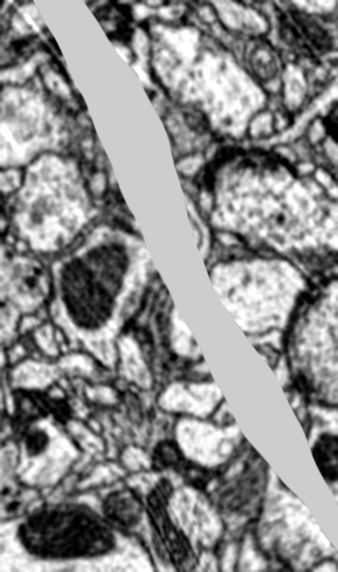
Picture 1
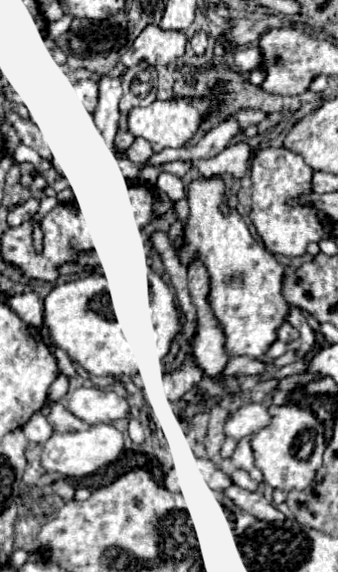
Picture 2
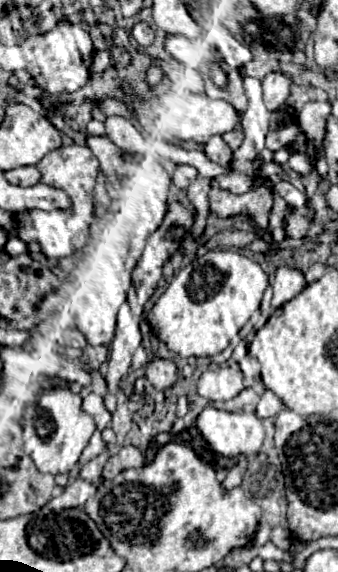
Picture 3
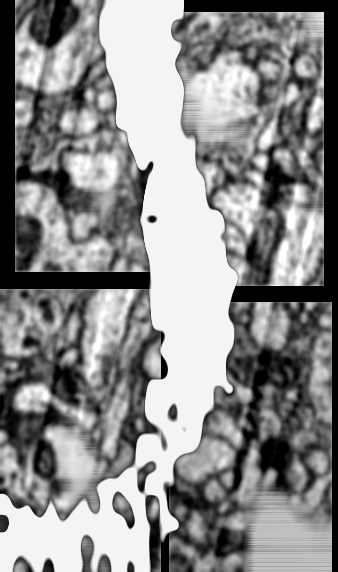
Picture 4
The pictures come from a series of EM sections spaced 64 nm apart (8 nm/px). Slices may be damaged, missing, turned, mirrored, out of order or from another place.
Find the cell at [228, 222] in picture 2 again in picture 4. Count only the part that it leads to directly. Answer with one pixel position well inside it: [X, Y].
[294, 263]

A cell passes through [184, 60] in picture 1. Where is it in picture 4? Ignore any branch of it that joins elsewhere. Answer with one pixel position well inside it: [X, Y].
[194, 459]

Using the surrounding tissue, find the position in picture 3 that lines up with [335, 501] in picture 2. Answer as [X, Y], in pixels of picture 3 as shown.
[5, 485]

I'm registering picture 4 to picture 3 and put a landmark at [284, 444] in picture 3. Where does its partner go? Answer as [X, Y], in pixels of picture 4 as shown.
[140, 180]

